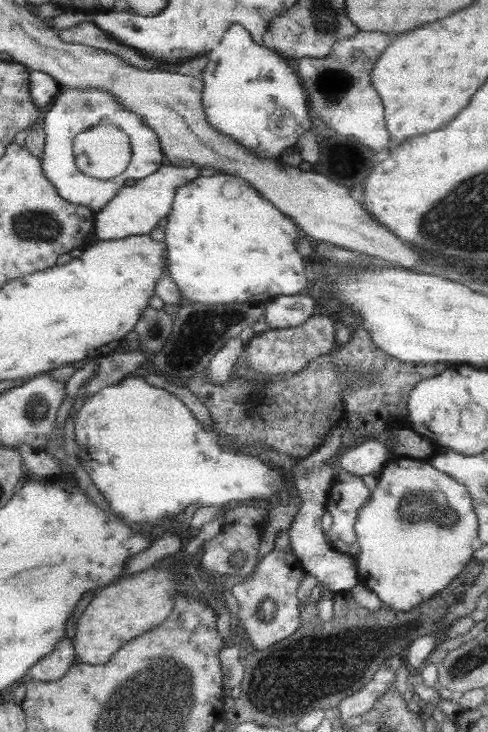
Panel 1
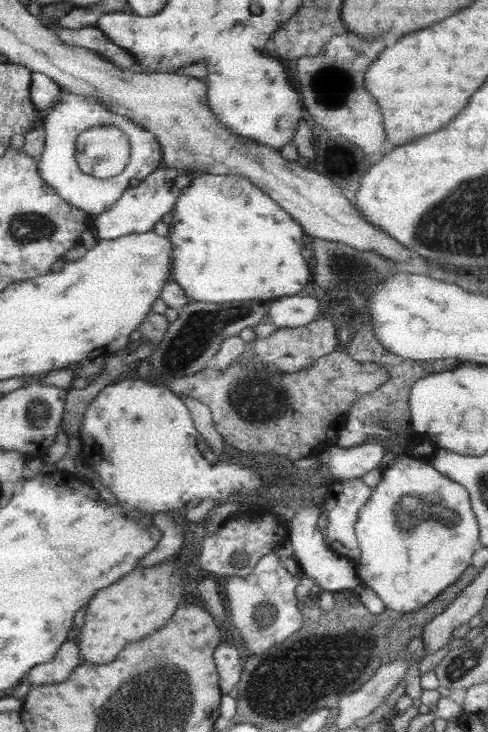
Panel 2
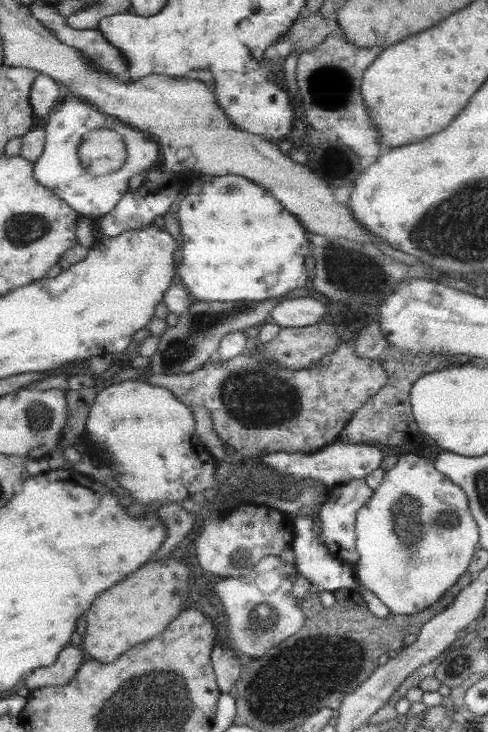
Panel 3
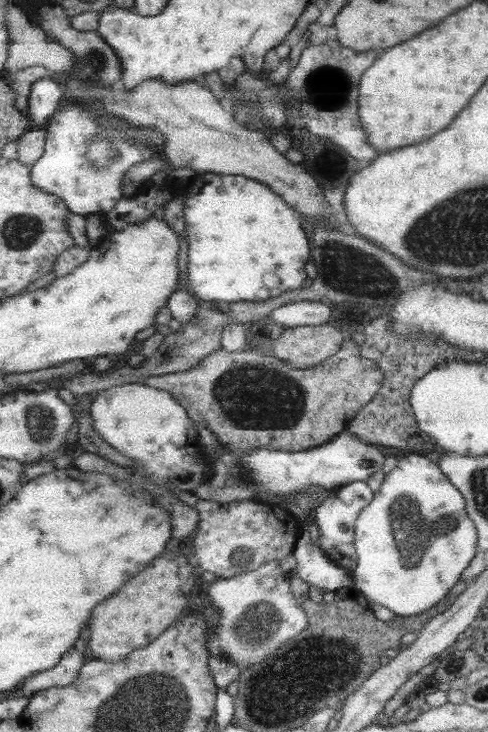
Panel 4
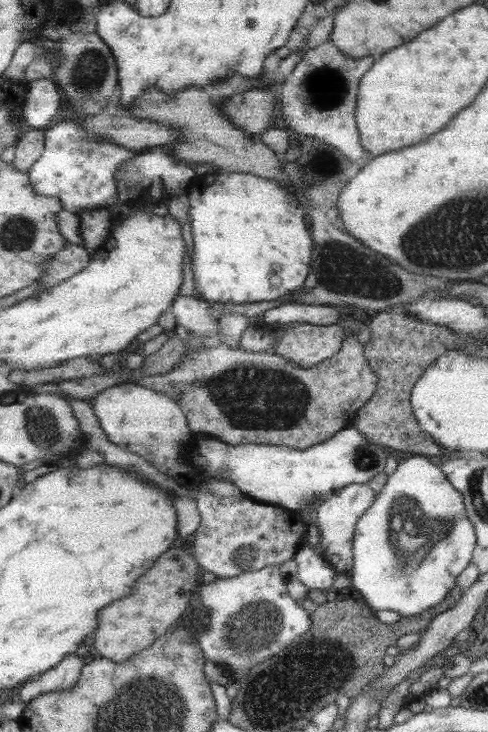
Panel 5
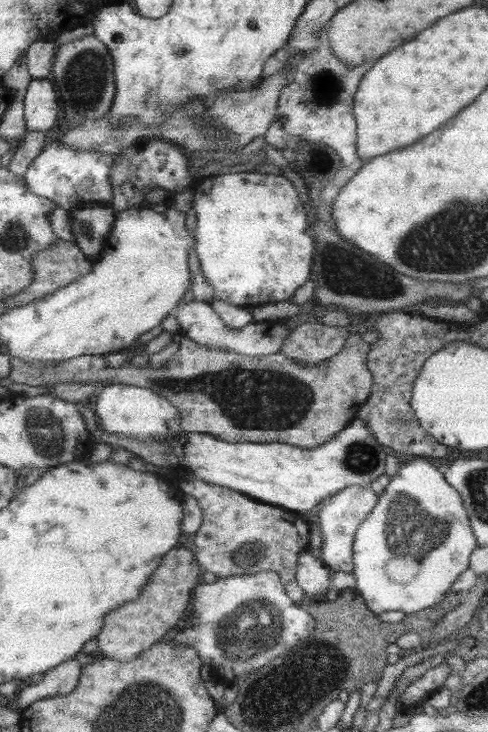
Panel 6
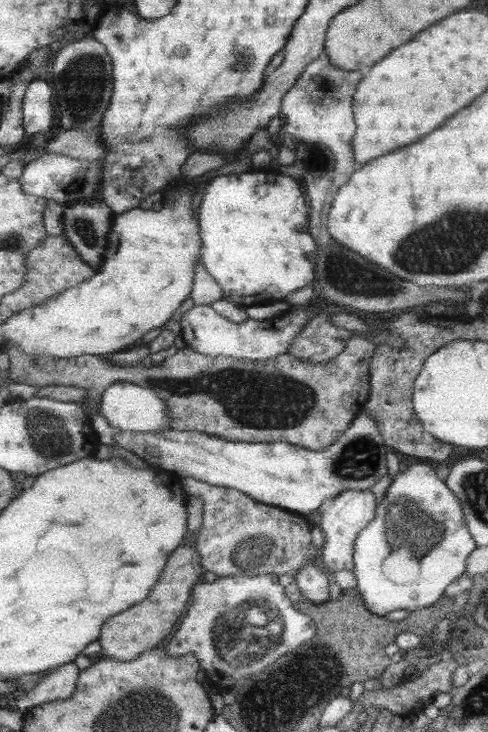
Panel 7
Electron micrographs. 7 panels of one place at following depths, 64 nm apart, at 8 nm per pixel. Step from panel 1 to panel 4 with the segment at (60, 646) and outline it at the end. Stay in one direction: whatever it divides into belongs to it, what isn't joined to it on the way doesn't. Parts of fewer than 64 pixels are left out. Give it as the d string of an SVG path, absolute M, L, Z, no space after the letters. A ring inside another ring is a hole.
M72 648L66 651L56 666L34 673L30 678L24 680L19 685L24 693L24 697L30 698L38 691L52 687L65 687L72 684L72 681L78 677L82 665L86 658L84 653Z

